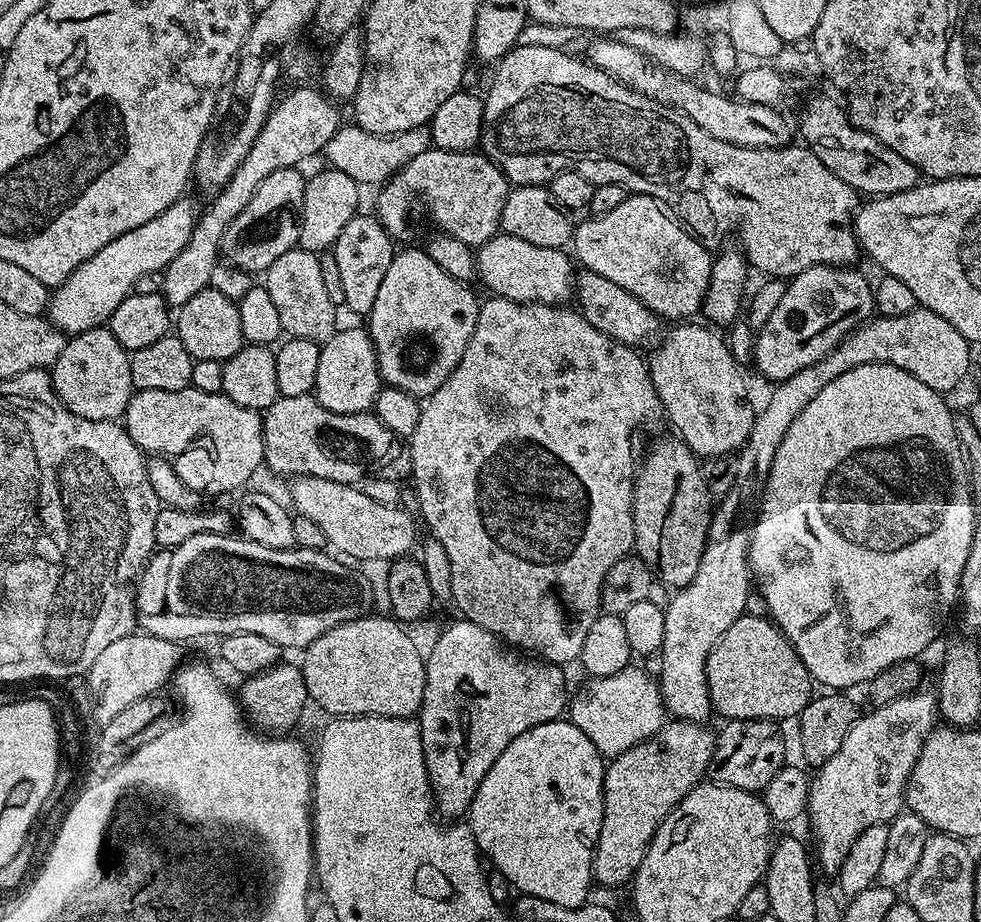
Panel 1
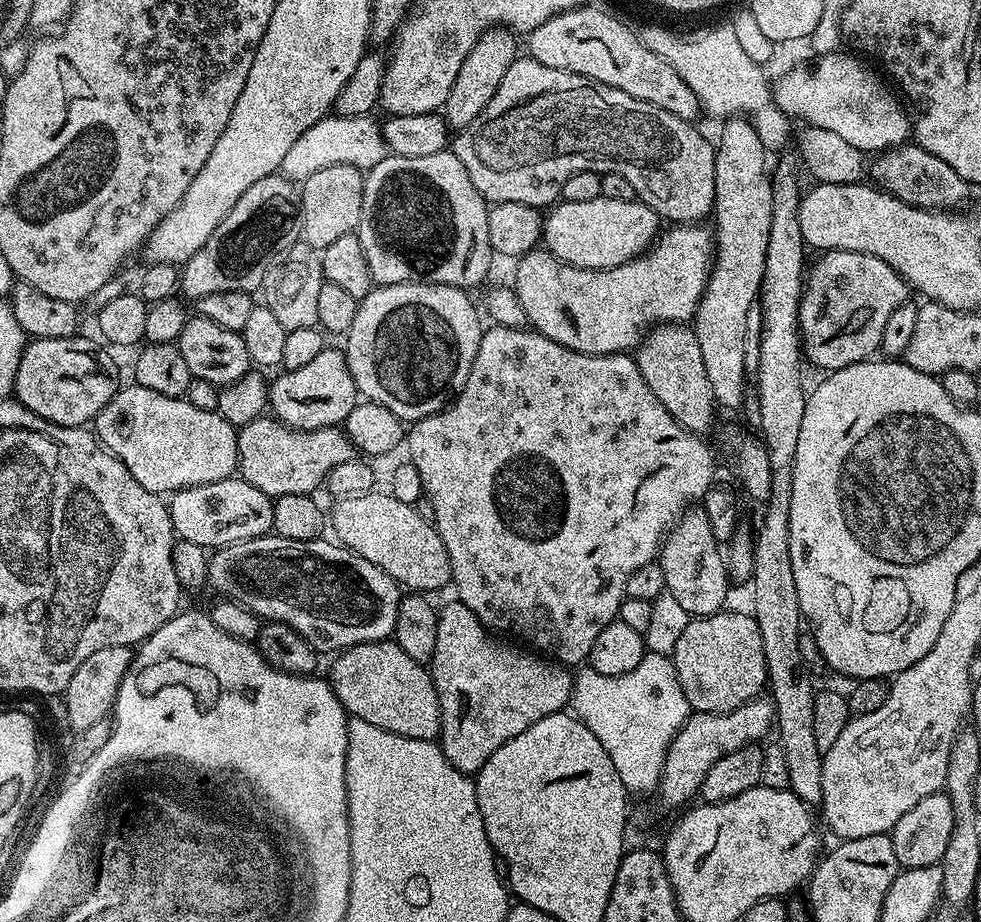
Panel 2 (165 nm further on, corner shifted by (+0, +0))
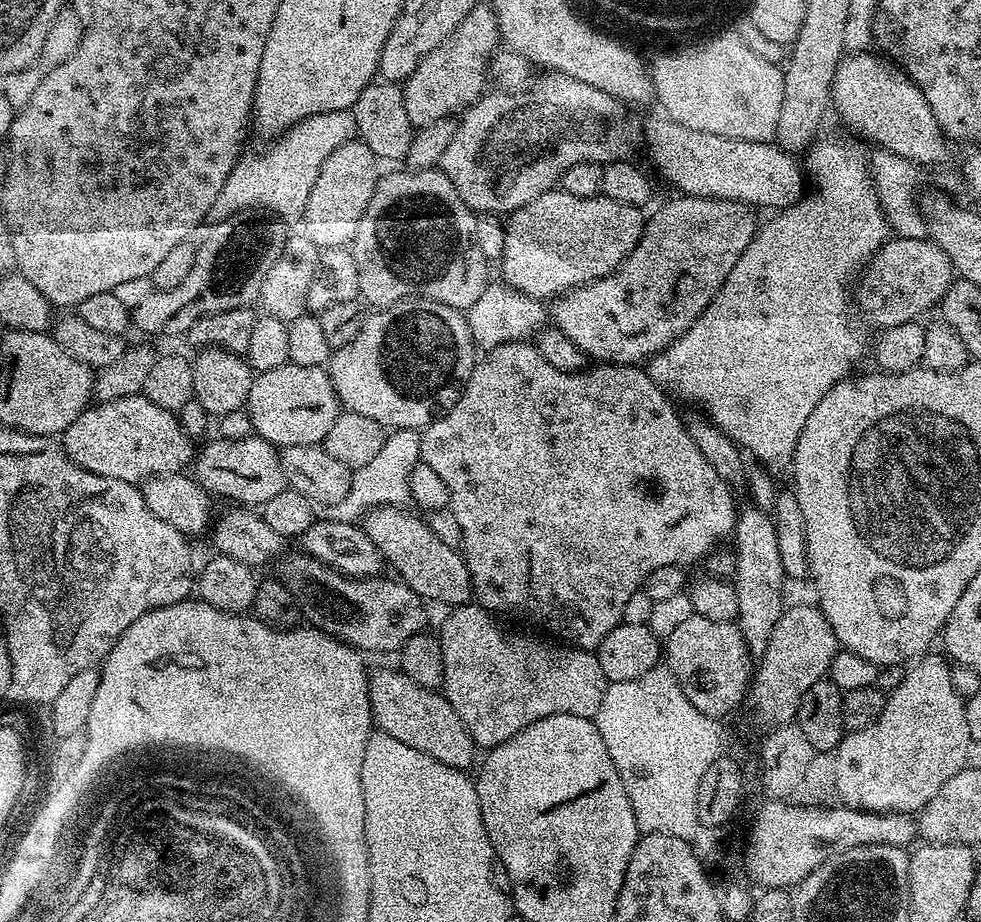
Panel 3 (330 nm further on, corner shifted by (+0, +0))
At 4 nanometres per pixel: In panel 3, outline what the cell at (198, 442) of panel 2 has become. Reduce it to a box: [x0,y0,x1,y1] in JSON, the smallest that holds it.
[62,394,194,485]

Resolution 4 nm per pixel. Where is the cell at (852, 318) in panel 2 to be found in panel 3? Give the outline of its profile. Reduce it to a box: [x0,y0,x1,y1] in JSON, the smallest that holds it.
[854,236,954,330]

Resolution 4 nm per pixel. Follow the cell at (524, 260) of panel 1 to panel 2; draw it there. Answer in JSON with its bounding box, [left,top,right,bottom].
[514,222,714,356]

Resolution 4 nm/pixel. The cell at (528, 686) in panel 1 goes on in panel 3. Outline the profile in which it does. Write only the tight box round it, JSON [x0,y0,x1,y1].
[438,602,610,749]

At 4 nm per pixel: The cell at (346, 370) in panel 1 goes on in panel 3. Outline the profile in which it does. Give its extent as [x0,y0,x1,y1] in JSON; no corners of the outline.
[246,364,342,449]

